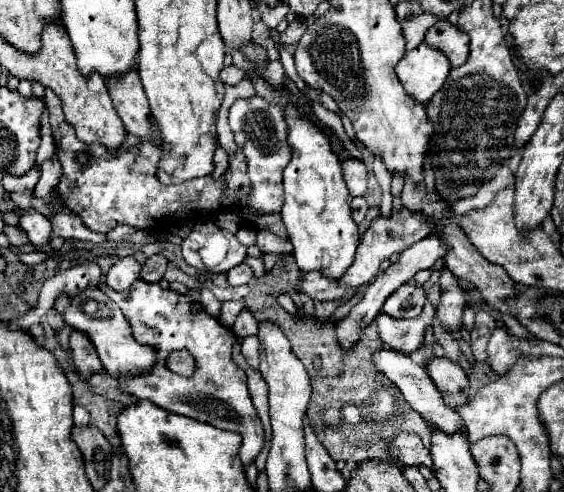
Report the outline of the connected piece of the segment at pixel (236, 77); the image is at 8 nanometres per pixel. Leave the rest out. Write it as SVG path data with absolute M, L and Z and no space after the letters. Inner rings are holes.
M228 66L228 68L224 68L224 70L220 72L220 78L222 78L224 84L236 86L236 84L244 78L244 72L242 72L240 68L236 68L236 66Z

